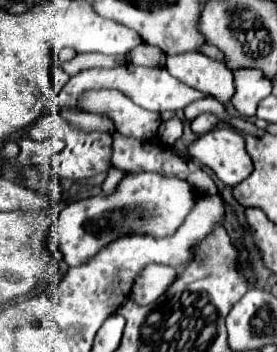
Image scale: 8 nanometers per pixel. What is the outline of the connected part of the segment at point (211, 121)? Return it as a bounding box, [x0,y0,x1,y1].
[191,114,219,134]

